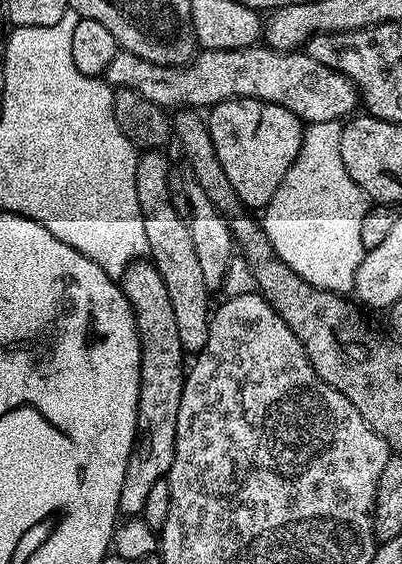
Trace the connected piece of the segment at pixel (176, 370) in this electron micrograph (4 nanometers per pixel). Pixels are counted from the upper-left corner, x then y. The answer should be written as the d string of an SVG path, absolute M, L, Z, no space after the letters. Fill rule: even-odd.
M134 259L119 278L119 284L123 295L131 303L141 344L141 370L137 376L137 434L127 459L123 488L119 491L119 510L126 518L133 519L143 513L151 487L168 478L171 463L175 459L175 427L187 372L187 354L179 343L179 323L175 323L171 295L167 295L165 280L153 266L152 260Z

